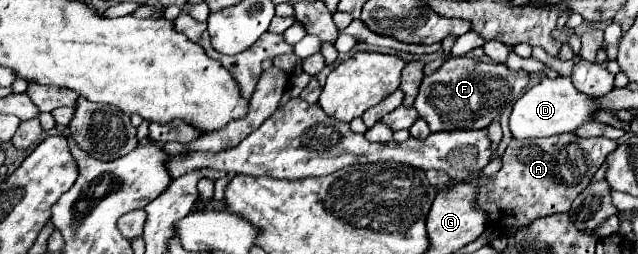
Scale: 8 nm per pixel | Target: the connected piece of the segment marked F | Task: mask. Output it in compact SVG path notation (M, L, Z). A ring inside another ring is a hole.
M447 58L443 66L433 72L431 76L425 76L419 96L415 98L415 110L421 118L427 120L427 114L431 120L427 120L429 128L433 132L437 130L477 130L489 126L495 118L503 114L507 106L511 106L519 94L527 88L529 74L525 70L513 72L507 68L507 64L493 64L493 62L475 62L471 58ZM485 78L495 78L493 84L487 84Z

